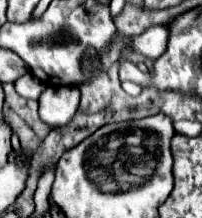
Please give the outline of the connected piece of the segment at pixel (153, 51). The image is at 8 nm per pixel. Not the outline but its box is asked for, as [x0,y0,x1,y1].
[127,26,169,60]

